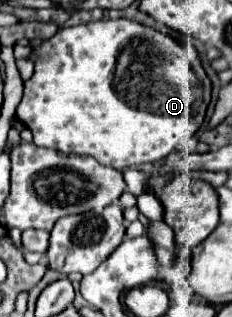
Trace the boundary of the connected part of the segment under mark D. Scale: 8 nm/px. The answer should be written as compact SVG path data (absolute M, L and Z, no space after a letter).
M98 20L62 28L36 48L30 58L36 68L34 76L24 82L24 98L16 108L16 118L32 130L38 146L92 156L102 166L124 170L126 166L166 158L182 140L196 134L210 104L210 80L204 78L206 72L196 50L134 20Z

